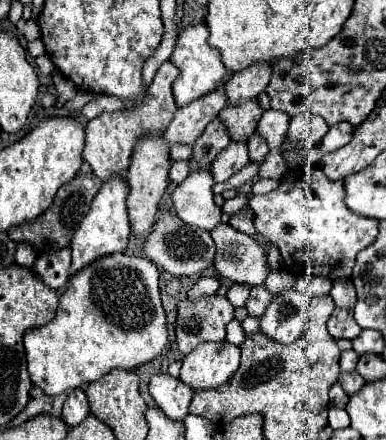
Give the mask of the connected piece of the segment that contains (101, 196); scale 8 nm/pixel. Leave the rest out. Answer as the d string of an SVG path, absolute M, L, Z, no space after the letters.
M113 177L109 181L103 183L103 187L99 189L99 193L95 195L89 213L85 215L85 219L81 221L79 229L75 231L73 239L71 239L71 277L75 273L79 273L85 265L91 265L93 261L97 261L103 255L113 255L119 251L127 249L129 243L129 217L127 217L127 207L125 207L125 199L127 199L127 183L121 177Z

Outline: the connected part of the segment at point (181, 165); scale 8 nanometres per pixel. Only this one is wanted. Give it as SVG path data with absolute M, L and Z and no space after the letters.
M173 161L169 169L169 179L173 183L181 183L189 175L189 161Z

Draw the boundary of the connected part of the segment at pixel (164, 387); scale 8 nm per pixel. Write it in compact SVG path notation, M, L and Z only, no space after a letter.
M157 375L149 383L149 393L157 407L171 419L185 419L193 389L171 375Z

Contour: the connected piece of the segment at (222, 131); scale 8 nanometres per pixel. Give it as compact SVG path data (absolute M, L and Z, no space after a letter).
M215 119L207 125L203 135L193 143L193 159L201 167L209 167L211 161L219 155L219 151L223 151L229 143L231 141L229 141L225 125L219 119Z

